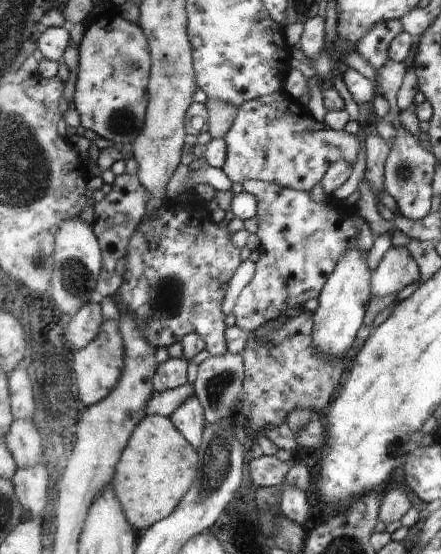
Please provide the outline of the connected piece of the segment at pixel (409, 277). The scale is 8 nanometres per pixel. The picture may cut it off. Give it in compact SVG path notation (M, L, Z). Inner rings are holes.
M391 246L384 253L371 280L375 297L397 295L404 287L420 279L419 270L405 247Z

